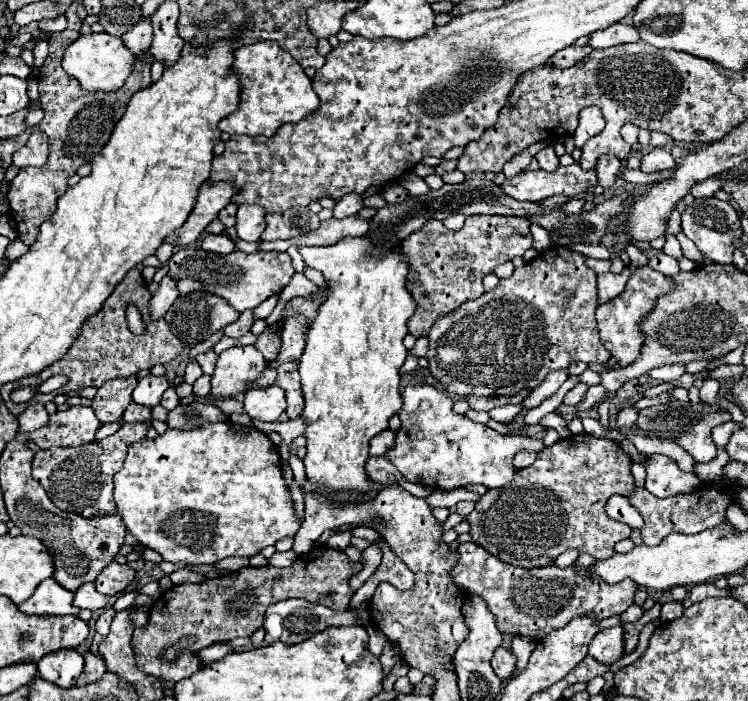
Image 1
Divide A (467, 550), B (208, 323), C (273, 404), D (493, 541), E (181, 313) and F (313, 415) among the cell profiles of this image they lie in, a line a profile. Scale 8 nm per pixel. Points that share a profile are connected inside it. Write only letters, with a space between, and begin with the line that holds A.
A
B E
C
D
F

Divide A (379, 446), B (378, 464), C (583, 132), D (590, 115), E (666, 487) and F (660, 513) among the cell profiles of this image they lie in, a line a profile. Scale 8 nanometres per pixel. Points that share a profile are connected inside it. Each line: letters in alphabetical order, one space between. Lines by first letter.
A
B
C D
E
F

